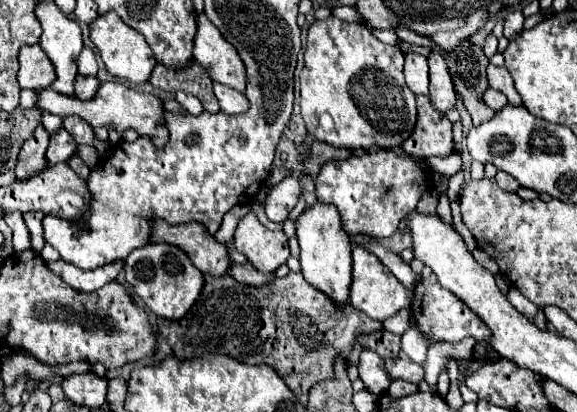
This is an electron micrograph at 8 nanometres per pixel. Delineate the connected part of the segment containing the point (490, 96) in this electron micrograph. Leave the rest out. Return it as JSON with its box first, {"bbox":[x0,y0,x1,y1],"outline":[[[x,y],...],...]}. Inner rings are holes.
{"bbox":[483,89,507,109],"outline":[[[487,89],[483,99],[485,99],[485,103],[487,103],[491,109],[497,109],[499,105],[505,105],[505,103],[507,103],[507,97],[505,97],[501,91],[497,91],[497,89]]]}

